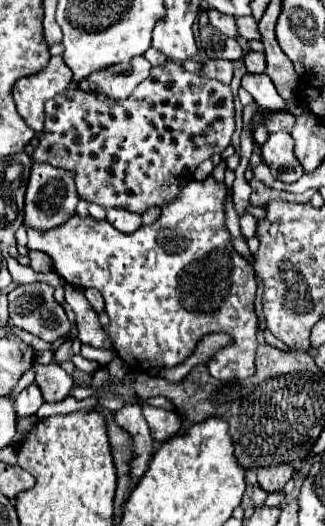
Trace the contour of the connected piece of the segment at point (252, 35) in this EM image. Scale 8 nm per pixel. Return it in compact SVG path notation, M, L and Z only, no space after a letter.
M240 16L236 18L236 26L238 26L238 36L244 38L244 40L260 40L260 34L258 34L258 26L256 26L256 20L252 16Z

